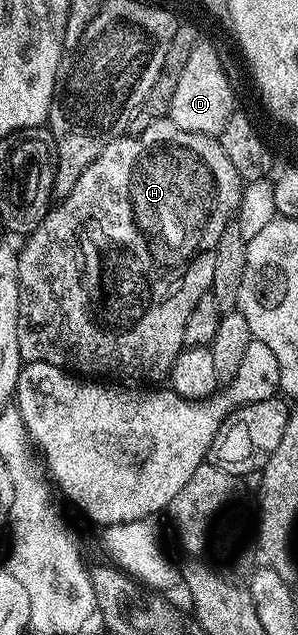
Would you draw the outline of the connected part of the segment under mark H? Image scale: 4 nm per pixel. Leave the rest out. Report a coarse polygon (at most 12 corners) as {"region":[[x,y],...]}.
{"region":[[159,117],[18,248],[24,363],[159,385],[244,181]]}

